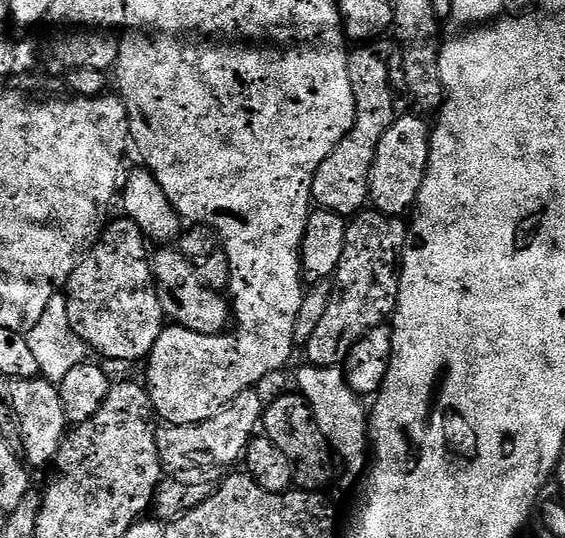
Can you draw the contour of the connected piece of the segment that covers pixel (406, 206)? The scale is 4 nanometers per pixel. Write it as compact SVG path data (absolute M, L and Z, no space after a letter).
M400 114L385 137L381 137L373 157L369 177L369 203L382 215L406 216L414 208L423 179L427 176L432 128L429 123L427 127L425 120L418 119L423 117L415 115Z

